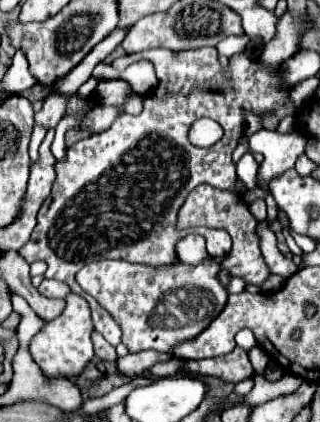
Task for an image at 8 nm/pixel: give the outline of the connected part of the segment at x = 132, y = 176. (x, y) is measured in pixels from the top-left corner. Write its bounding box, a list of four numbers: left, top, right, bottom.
[20,47,294,295]

